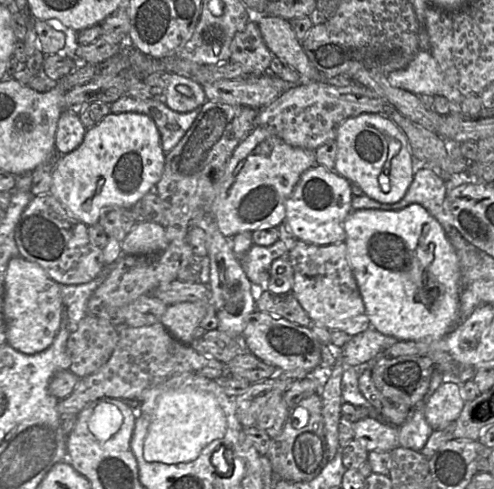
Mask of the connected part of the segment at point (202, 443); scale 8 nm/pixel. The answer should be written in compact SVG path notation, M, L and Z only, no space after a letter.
M179 386L158 397L149 433L144 441L143 457L148 462L189 464L188 462L201 456L202 449L213 440L222 441L227 450L237 445L237 429L235 414L231 414L229 419L228 413L224 413L214 395L194 386Z

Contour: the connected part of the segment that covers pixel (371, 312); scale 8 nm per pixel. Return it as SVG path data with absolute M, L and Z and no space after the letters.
M415 203L415 204L410 204L409 206L401 210L395 210L395 211L384 211L384 210L377 210L377 209L352 210L347 216L346 220L344 221L343 228L346 234L345 245L347 249L348 262L350 264L350 268L352 270L354 279L356 281L357 288L363 300L365 312L369 319L370 327L373 327L376 331L380 332L383 335L392 336L398 339L399 341L425 342L429 346L429 353L427 356L422 356L422 357L428 357L433 364L434 370L440 372L443 376L456 376L459 364L452 358L450 354L445 352L445 336L448 333L450 333L459 323L460 294L462 291L462 273L461 273L461 267L460 267L460 260L458 258L457 252L455 248L453 247L453 245L451 244L451 242L449 241L448 237L446 236L446 233L443 227L440 225L440 223L423 206Z

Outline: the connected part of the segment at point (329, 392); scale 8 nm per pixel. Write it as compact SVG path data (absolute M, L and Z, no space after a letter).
M335 347L336 362L322 391L322 416L324 418L325 438L328 445L328 462L330 462L340 449L338 433L341 418L342 374L348 367L344 364L341 347Z

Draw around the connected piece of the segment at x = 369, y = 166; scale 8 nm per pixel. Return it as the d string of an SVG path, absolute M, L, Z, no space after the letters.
M381 114L350 118L338 128L335 143L334 172L381 204L394 204L404 197L413 181L413 156L405 135L392 121Z

